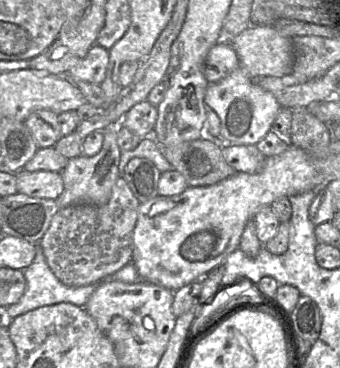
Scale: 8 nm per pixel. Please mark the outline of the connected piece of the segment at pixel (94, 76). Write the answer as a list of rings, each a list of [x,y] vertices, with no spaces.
[[[98,43],[94,44],[87,54],[73,67],[71,67],[64,75],[56,76],[65,76],[70,80],[82,80],[88,83],[93,83],[100,85],[105,78],[108,63],[109,63],[109,50]]]

